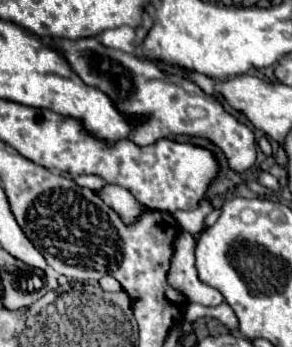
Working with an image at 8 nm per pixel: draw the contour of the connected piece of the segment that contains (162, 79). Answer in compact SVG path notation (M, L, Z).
M93 37L77 41L55 39L51 47L63 53L71 71L77 73L85 85L103 91L113 101L113 105L131 119L131 139L137 145L151 145L159 139L157 135L167 135L169 129L173 135L197 135L217 143L235 171L247 171L255 163L257 141L253 131L237 123L235 117L223 109L217 97L203 93L185 77L167 75L149 59L139 59L137 55L105 47Z

